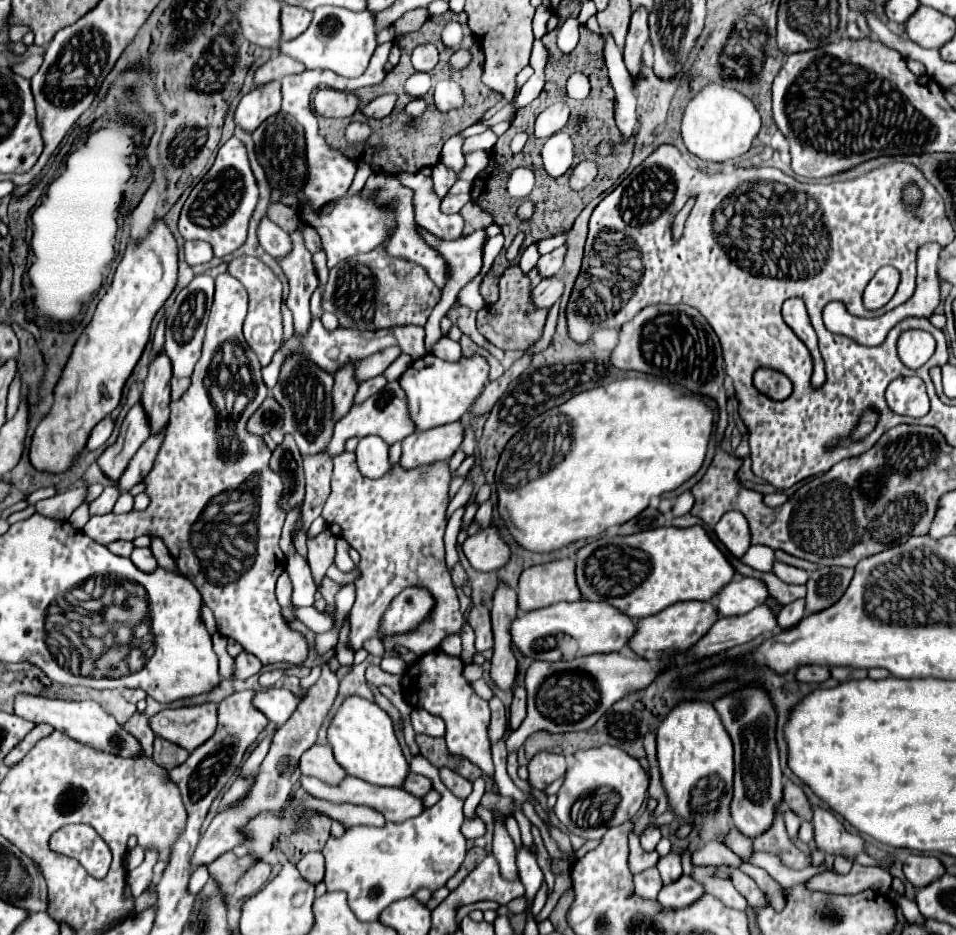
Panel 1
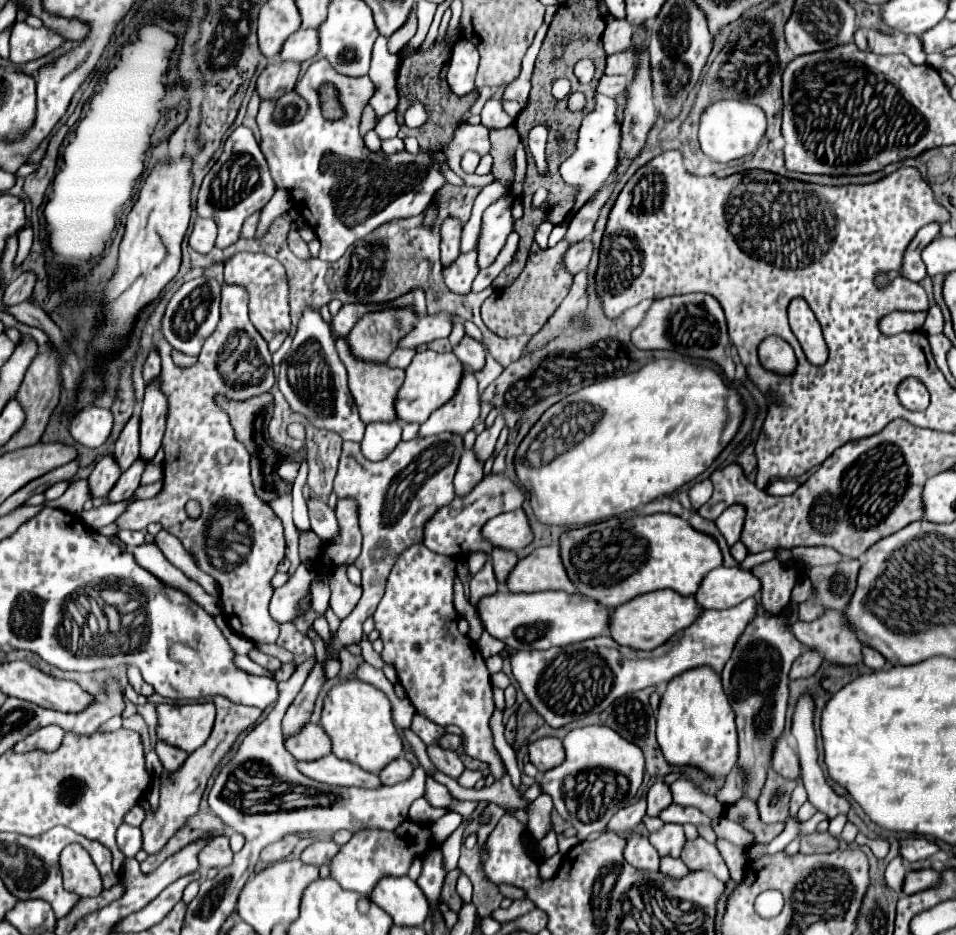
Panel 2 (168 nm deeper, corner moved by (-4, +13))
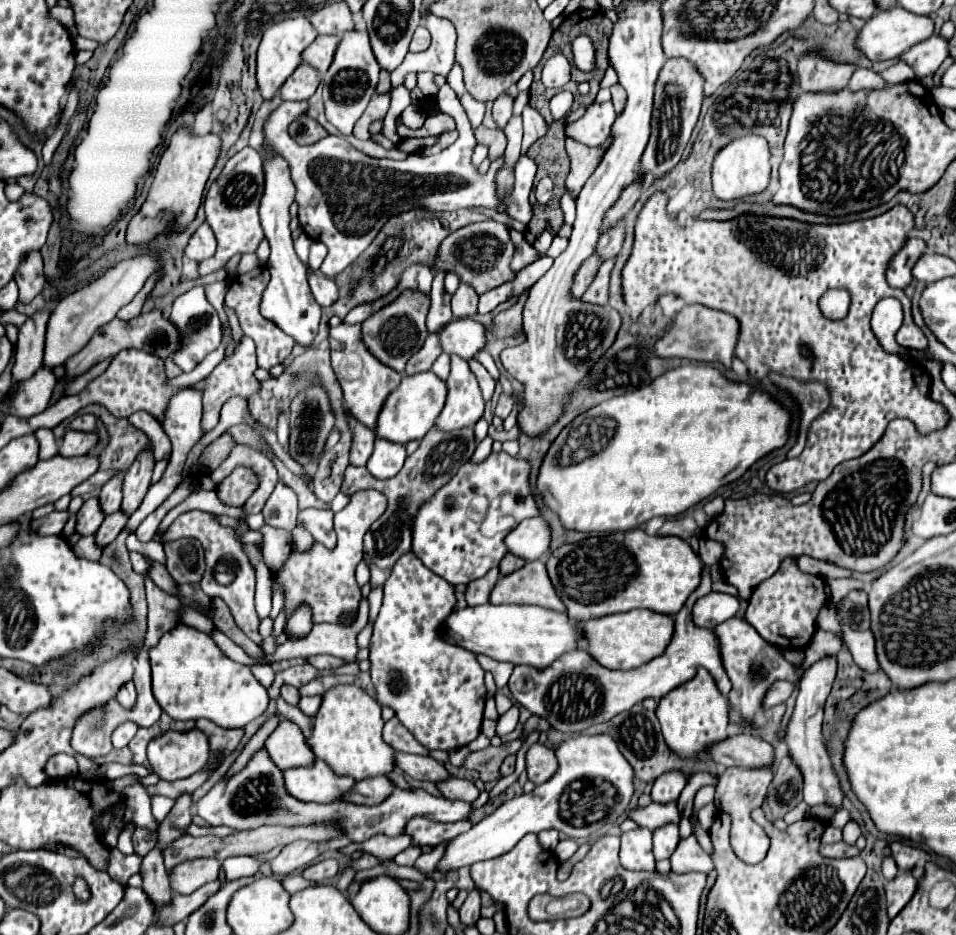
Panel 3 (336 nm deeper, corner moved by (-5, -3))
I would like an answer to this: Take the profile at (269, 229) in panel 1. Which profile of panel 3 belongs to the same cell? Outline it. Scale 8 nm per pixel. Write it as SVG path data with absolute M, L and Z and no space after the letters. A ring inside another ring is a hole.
M311 274L309 276L309 286L311 286L311 292L313 292L313 296L315 296L319 306L335 304L339 294L337 294L337 284L331 278L327 278L327 276L313 276Z

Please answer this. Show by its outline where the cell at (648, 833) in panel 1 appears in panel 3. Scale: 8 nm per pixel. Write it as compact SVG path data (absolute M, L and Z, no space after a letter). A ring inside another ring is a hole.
M679 770L665 772L663 776L659 776L655 780L653 790L651 790L651 798L653 798L653 802L659 802L659 804L673 802L679 798L685 784L687 784L687 778L683 772L679 772Z

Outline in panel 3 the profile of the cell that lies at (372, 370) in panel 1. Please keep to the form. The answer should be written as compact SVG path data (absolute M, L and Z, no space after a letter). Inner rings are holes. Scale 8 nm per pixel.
M457 318L453 324L447 324L441 332L443 350L447 354L457 354L465 360L475 358L487 346L485 326L473 318Z

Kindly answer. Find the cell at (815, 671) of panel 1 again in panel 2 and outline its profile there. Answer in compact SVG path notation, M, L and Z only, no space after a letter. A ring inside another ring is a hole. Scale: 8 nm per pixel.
M804 650L804 652L796 658L796 662L792 664L790 680L812 676L814 672L818 672L818 668L822 666L822 662L824 662L824 658L822 658L816 650Z

